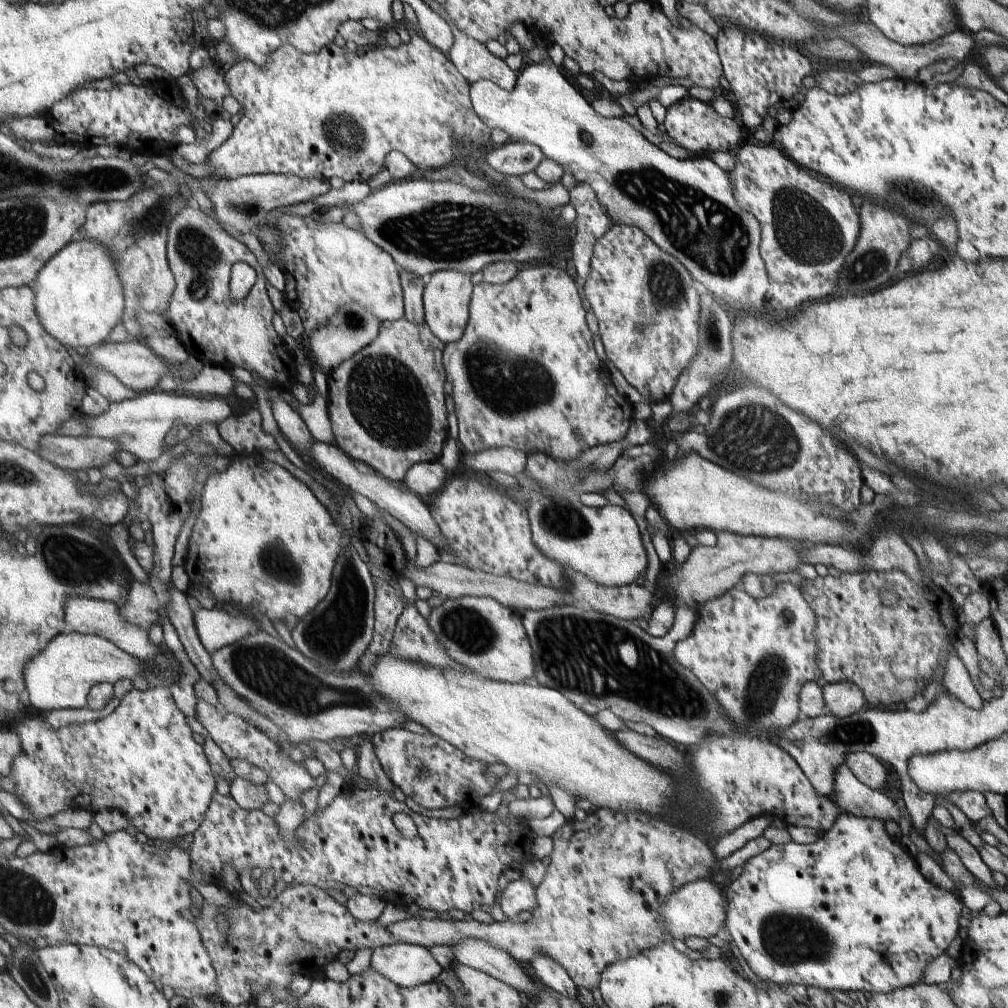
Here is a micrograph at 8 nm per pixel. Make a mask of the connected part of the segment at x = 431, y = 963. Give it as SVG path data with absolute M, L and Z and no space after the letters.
M394 943L376 947L371 967L402 987L415 987L436 980L444 970L432 956L429 947Z

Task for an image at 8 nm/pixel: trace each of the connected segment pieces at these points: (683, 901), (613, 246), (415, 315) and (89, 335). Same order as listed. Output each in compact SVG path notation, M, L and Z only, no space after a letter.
M709 879L685 884L672 895L668 895L661 908L665 931L669 932L672 939L681 940L686 940L688 937L708 939L714 934L721 935L721 930L725 926L726 913L727 900L722 895L722 890L718 888L718 884Z
M612 224L606 234L594 243L584 292L597 319L595 327L609 360L648 404L669 398L676 379L697 353L700 295L693 282L691 272L675 256L658 248L638 227Z
M396 264L396 267L400 277L402 298L405 301L405 316L416 324L424 323L423 290L426 283L425 278L402 269L402 266L398 264Z
M76 237L66 247L57 252L37 278L35 307L39 319L48 332L65 346L70 346L83 353L90 346L106 343L106 338L112 334L114 326L123 320L125 312L125 290L119 275L115 258L111 250L99 240L88 237Z

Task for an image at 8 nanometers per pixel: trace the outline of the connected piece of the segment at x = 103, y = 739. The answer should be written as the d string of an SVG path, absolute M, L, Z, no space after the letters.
M168 686L150 687L148 690L140 691L135 687L128 691L120 700L120 704L116 709L105 718L96 720L96 722L87 722L80 724L69 724L67 727L60 727L60 729L52 729L47 725L45 720L38 718L29 718L27 716L18 723L15 730L21 740L21 753L14 759L11 766L10 777L15 781L15 794L18 795L23 804L29 808L32 816L36 821L51 820L54 815L61 813L64 809L72 808L86 808L92 812L107 809L109 811L118 810L124 818L126 826L133 832L143 832L150 839L160 838L160 840L173 840L176 836L184 836L184 834L192 834L201 826L202 818L205 818L204 812L209 808L208 804L213 798L213 792L216 790L216 778L212 776L210 770L210 763L206 760L203 746L200 746L194 738L192 738L192 730L186 724L184 714L180 712L172 694L168 690Z

